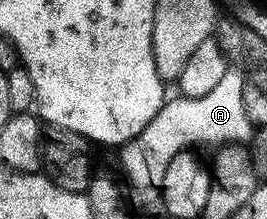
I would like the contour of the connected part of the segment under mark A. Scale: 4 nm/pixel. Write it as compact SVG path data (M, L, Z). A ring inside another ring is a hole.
M237 70L224 74L221 82L216 82L213 90L208 90L200 98L188 98L179 95L178 100L167 99L162 109L140 130L134 140L121 145L122 168L126 171L125 179L138 192L146 192L149 188L157 189L164 178L164 170L168 170L168 162L176 158L176 154L194 150L197 144L237 144L251 139L250 116L246 113L246 92L242 89L242 76Z

